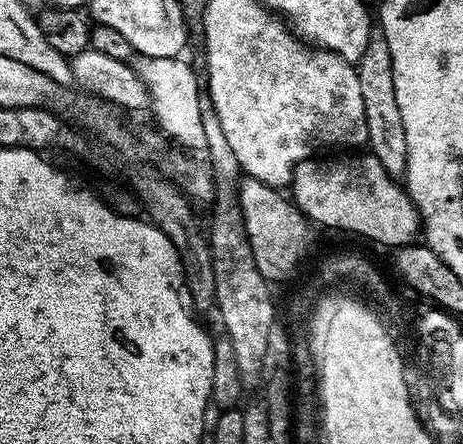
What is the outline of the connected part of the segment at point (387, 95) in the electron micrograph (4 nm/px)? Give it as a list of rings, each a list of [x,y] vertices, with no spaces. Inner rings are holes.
[[[380,32],[371,33],[365,52],[356,65],[360,94],[363,97],[365,121],[368,124],[367,147],[387,173],[403,177],[407,166],[407,139],[404,137],[403,119],[396,104],[395,86],[392,82],[391,52],[387,40]]]

